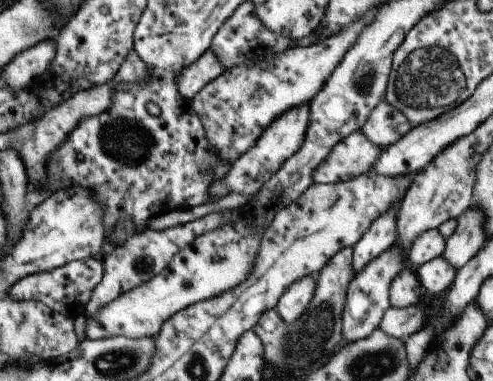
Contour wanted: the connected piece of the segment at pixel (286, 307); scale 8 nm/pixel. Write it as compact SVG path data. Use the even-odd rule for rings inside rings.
M315 275L292 282L275 302L274 309L284 323L292 323L304 313L315 288Z

